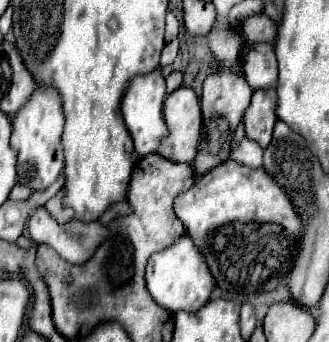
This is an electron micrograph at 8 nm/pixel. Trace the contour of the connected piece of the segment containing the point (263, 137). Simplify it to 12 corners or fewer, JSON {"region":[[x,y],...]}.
{"region":[[254,90],[246,138],[266,148],[276,124],[276,92]]}

